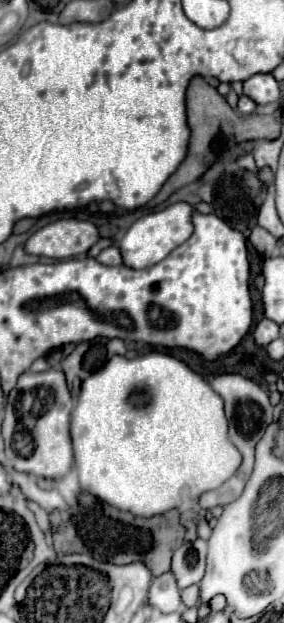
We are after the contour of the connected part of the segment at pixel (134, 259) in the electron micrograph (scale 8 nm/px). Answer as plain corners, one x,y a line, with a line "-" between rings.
177,202
177,204
169,204
167,208
159,210
159,212
151,212
141,216
125,234
125,238
121,240
119,248
123,254
123,264
131,266
131,268
149,268
151,264
157,264
159,260
167,258
179,244
183,244
191,232
193,232
193,214
195,208
187,202

